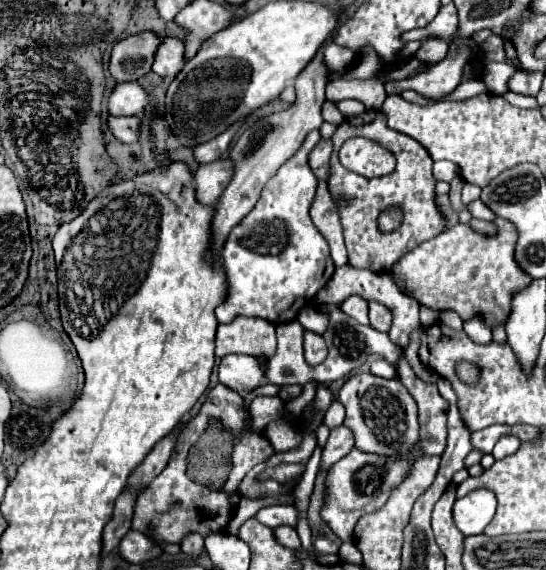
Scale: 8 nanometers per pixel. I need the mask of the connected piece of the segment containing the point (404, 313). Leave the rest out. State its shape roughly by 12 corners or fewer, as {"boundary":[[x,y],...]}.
{"boundary":[[351,264],[335,270],[315,300],[341,304],[351,294],[385,304],[389,338],[409,344],[419,302],[389,276]]}

